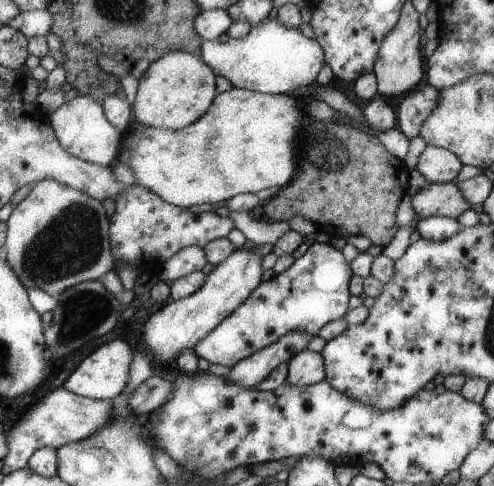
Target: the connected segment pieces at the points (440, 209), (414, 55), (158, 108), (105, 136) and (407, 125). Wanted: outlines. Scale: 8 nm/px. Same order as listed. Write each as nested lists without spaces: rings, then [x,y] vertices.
[[[416,173],[413,185],[419,187],[411,202],[414,214],[420,219],[432,216],[457,219],[462,212],[472,209],[456,181],[432,183]]]
[[[411,2],[404,3],[403,16],[396,23],[380,46],[378,62],[375,63],[374,74],[377,76],[377,94],[394,96],[412,90],[424,78],[424,58],[422,58],[422,28],[418,22],[420,14]]]
[[[172,51],[150,63],[139,80],[136,100],[132,105],[135,124],[178,130],[202,119],[218,95],[217,73],[201,57]]]
[[[77,96],[69,102],[64,102],[49,117],[60,144],[72,156],[105,167],[116,163],[123,134],[107,119],[103,102],[94,100],[92,96]]]
[[[422,84],[416,88],[416,92],[409,92],[403,96],[398,108],[396,108],[395,126],[402,131],[408,139],[416,138],[420,134],[422,122],[434,112],[438,102],[437,88],[431,84]]]

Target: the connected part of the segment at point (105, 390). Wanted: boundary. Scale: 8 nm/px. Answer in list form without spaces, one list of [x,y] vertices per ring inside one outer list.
[[[122,339],[110,340],[88,354],[63,384],[64,388],[84,398],[115,400],[128,386],[131,378],[131,364],[135,360],[135,352]]]

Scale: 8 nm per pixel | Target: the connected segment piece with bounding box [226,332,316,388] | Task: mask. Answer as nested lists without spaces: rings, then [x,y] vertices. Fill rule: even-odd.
[[[290,332],[276,340],[274,344],[244,359],[242,363],[232,366],[226,377],[228,381],[232,380],[242,388],[255,388],[256,384],[266,379],[274,368],[283,362],[289,362],[297,352],[307,349],[314,337],[316,335],[306,332]]]

